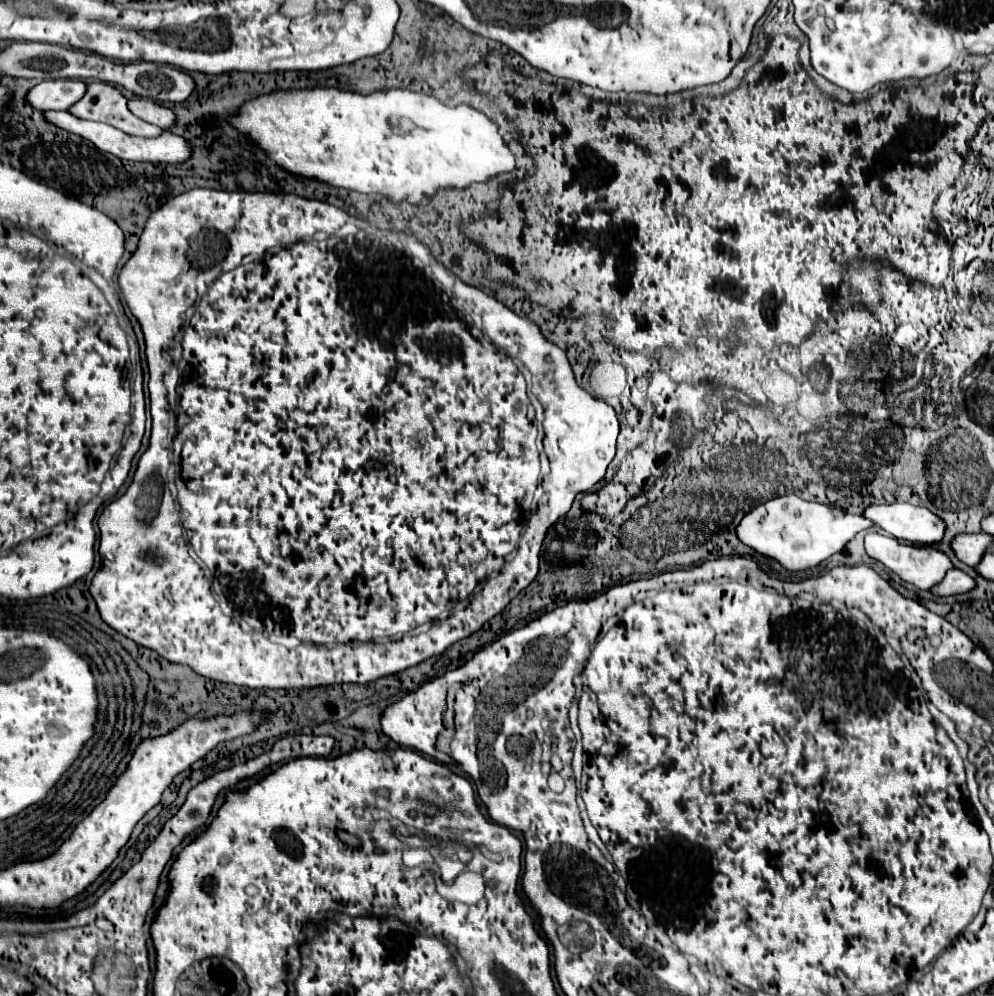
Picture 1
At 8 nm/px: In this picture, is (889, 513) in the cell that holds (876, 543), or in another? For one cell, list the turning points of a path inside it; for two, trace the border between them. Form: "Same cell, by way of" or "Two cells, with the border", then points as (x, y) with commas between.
Two cells, with the border (876, 529), (880, 530), (880, 532), (887, 533), (887, 535), (892, 535), (899, 541), (906, 541), (917, 545), (935, 545)

